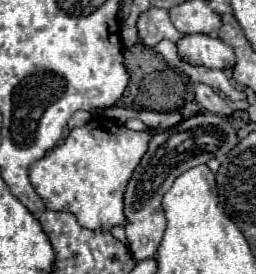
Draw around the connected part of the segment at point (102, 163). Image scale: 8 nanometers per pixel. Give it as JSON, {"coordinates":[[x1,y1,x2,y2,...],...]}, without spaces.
{"coordinates":[[93,118,81,128,73,128,69,136,47,156,29,166,29,180,43,204,55,212,71,212,83,228,111,232,113,226,125,226,125,188,133,170,147,152,151,132,135,132,125,124,107,118]]}

